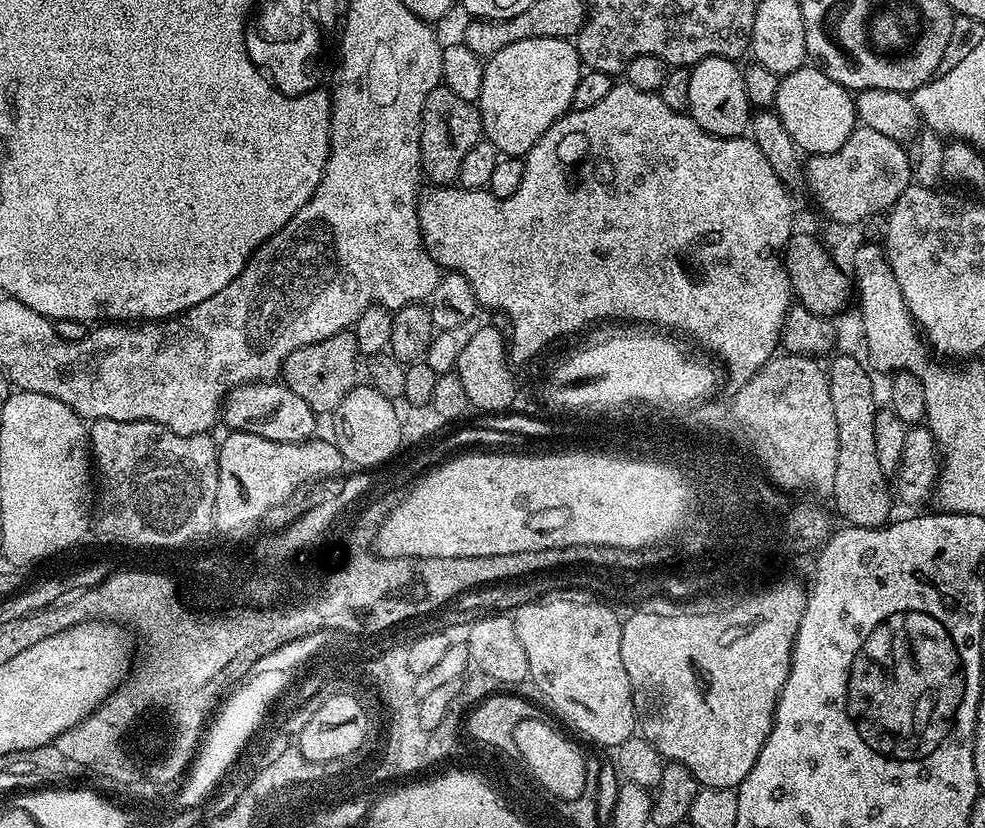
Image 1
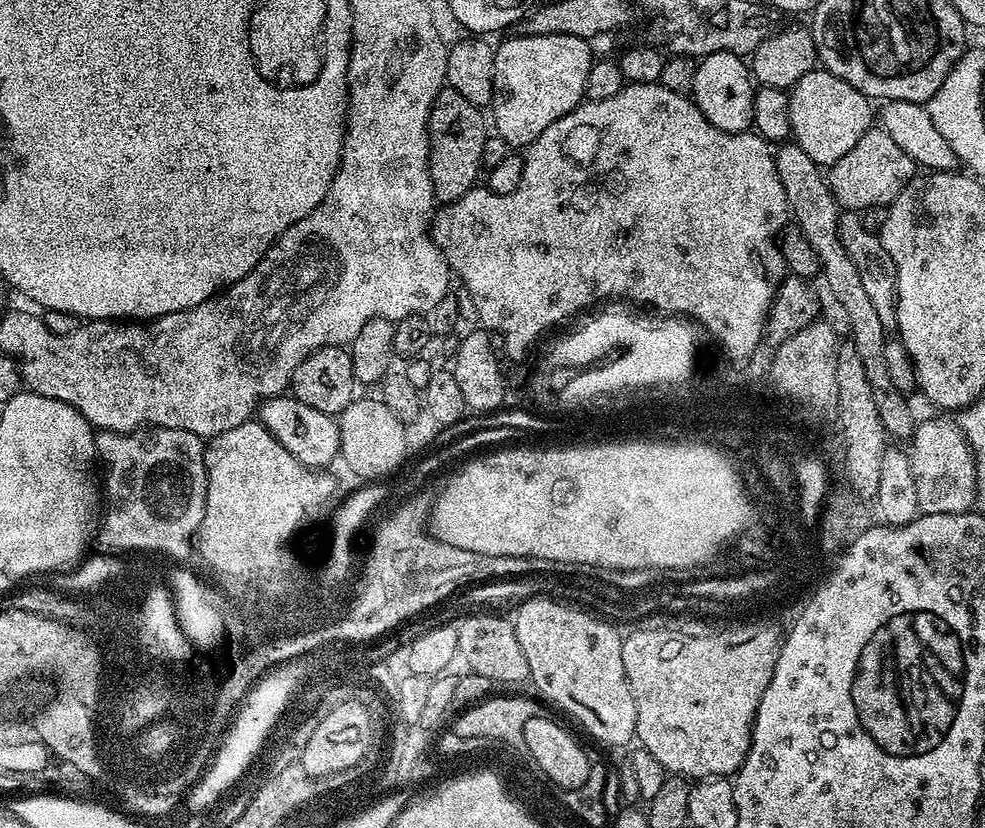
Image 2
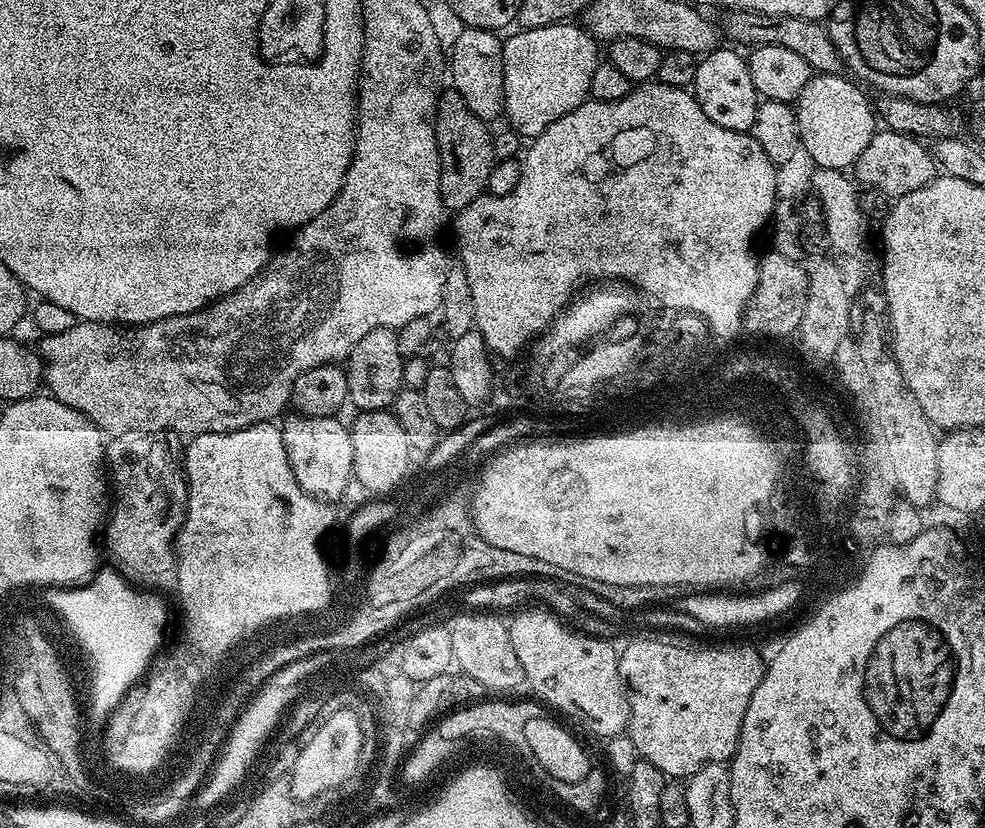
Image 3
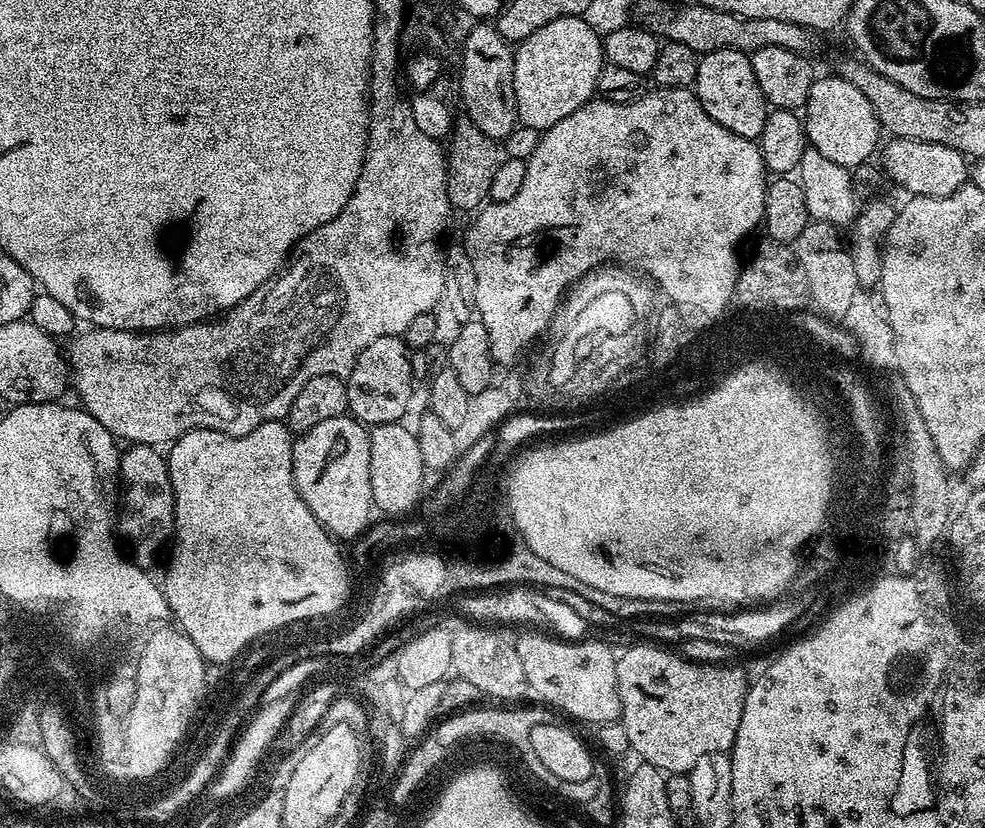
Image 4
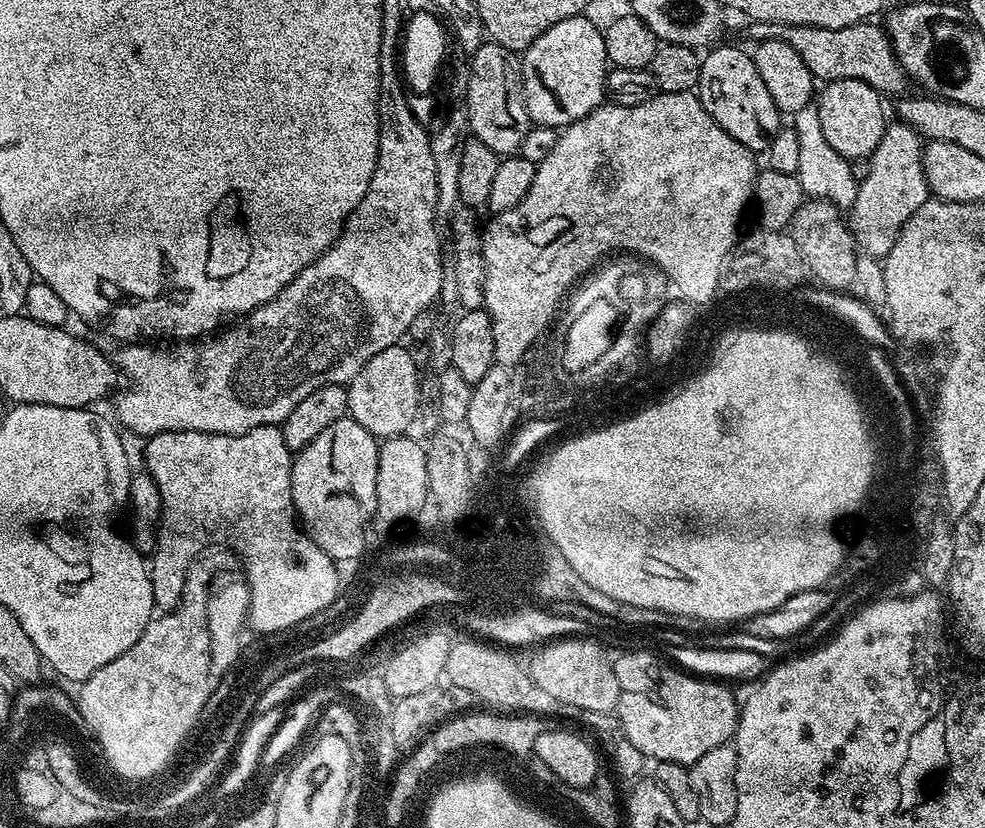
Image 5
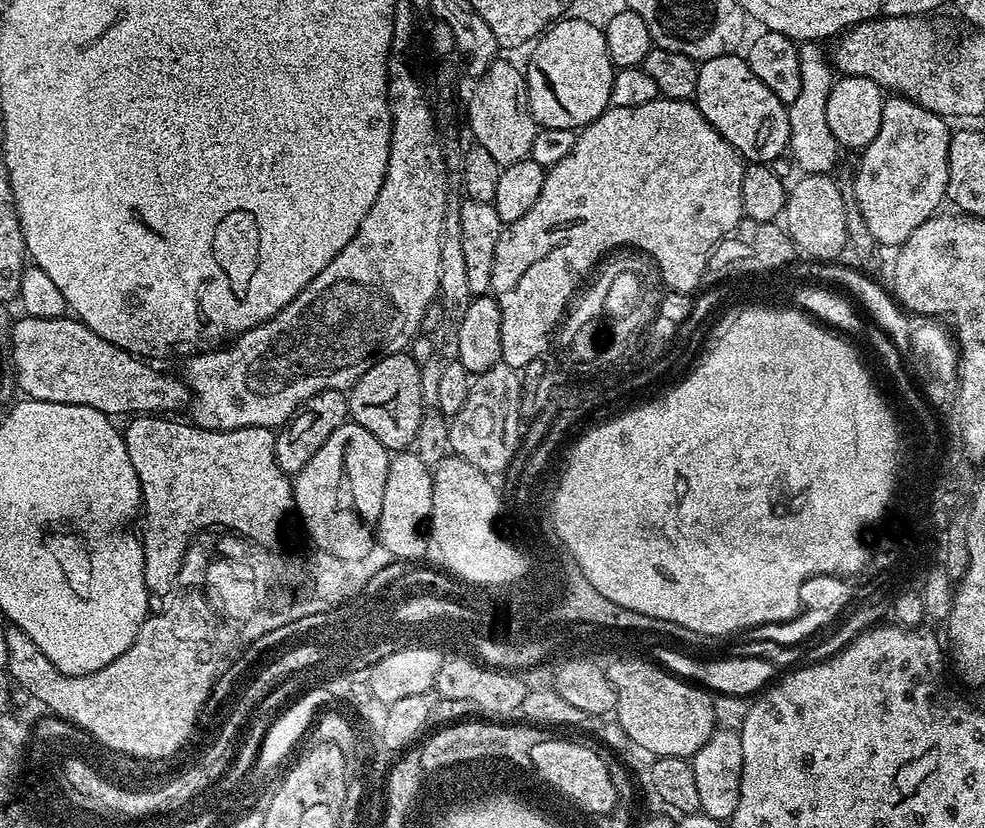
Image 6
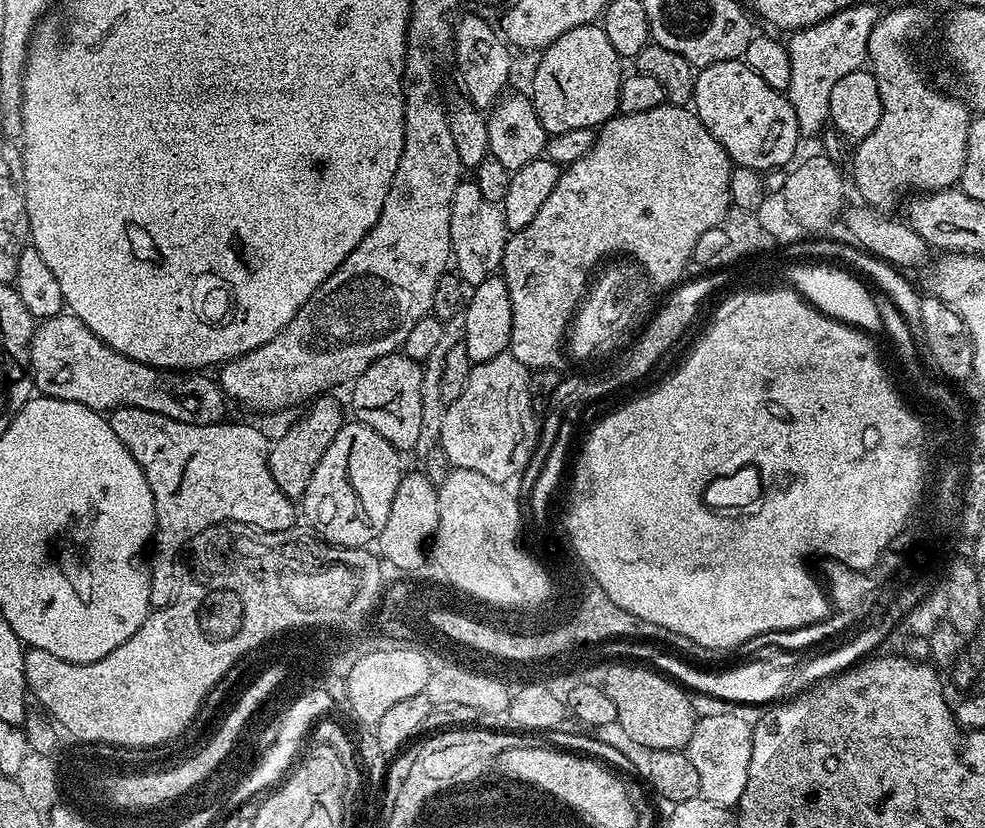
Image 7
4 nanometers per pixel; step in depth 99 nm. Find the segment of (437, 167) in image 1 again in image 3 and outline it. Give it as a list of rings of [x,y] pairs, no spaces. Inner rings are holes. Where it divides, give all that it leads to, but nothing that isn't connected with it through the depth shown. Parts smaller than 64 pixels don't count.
[[[447,91],[439,93],[434,123],[440,155],[440,197],[445,209],[455,214],[470,206],[474,198],[485,195],[490,170],[497,158],[492,149],[493,133],[488,132],[489,125],[476,117],[456,91]]]

